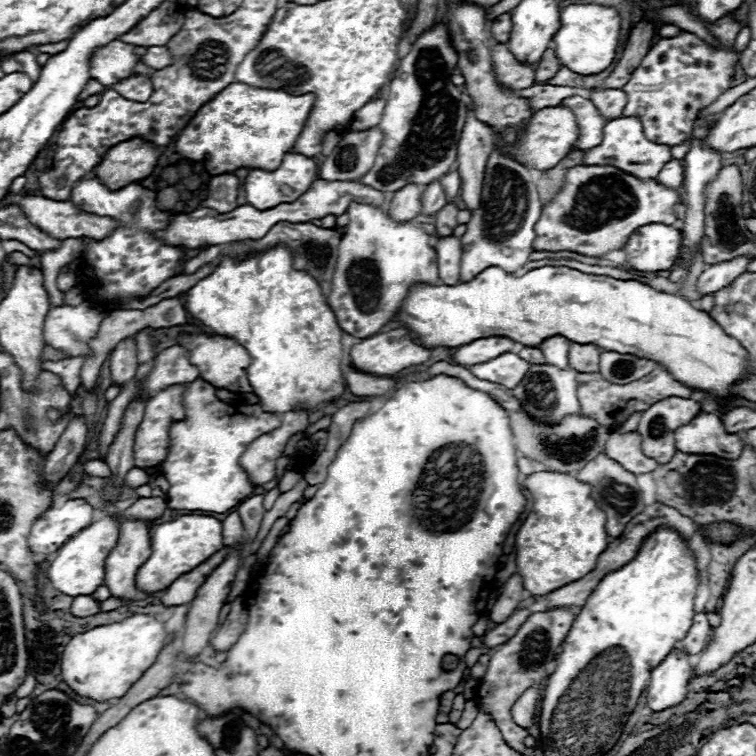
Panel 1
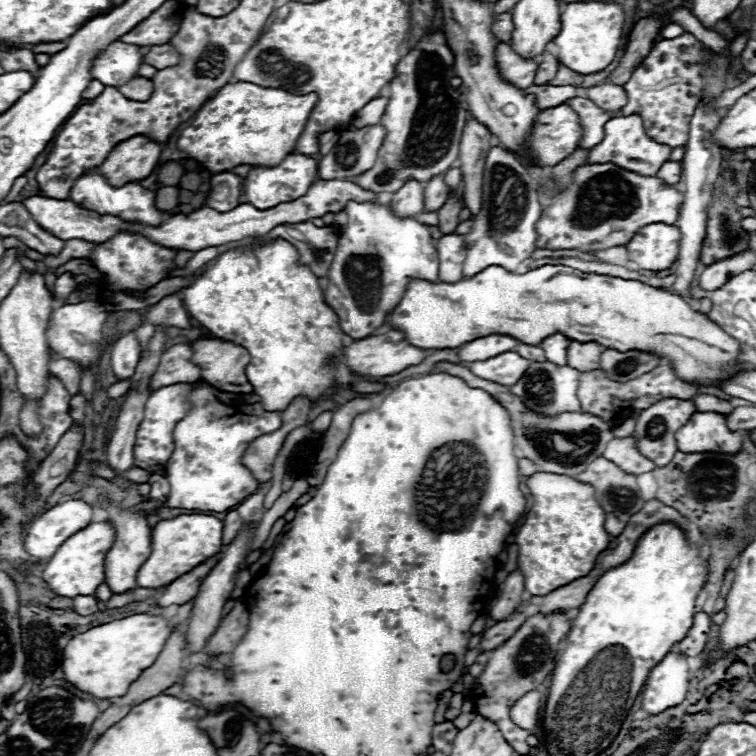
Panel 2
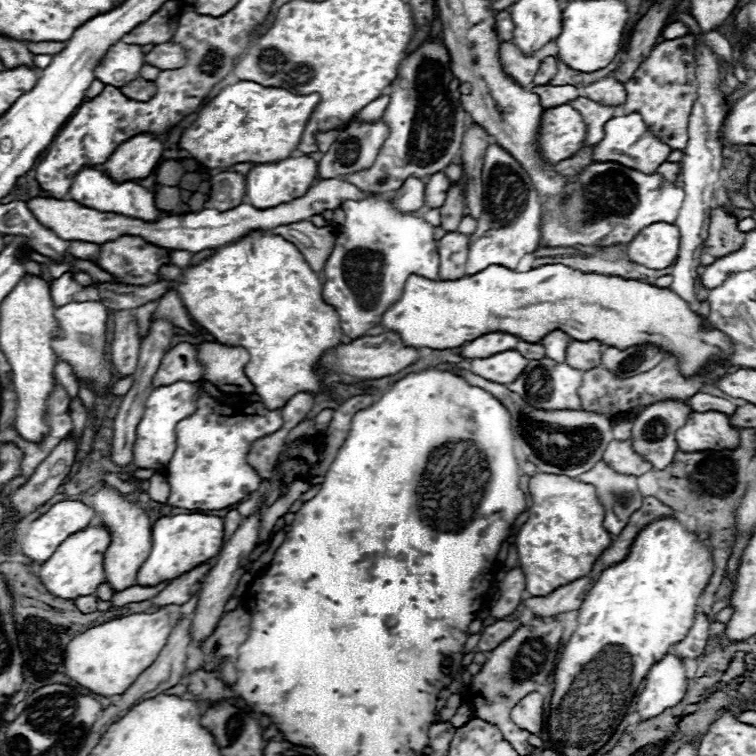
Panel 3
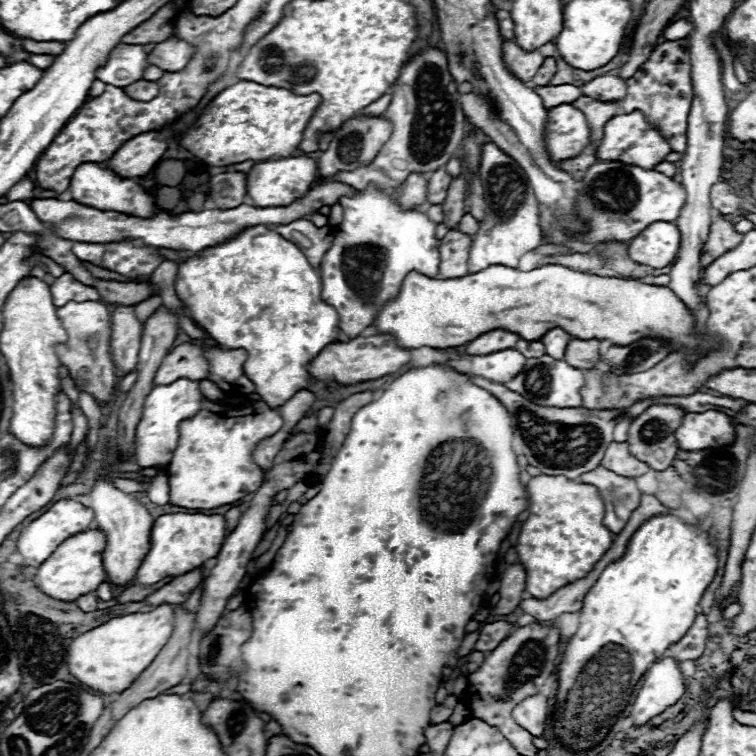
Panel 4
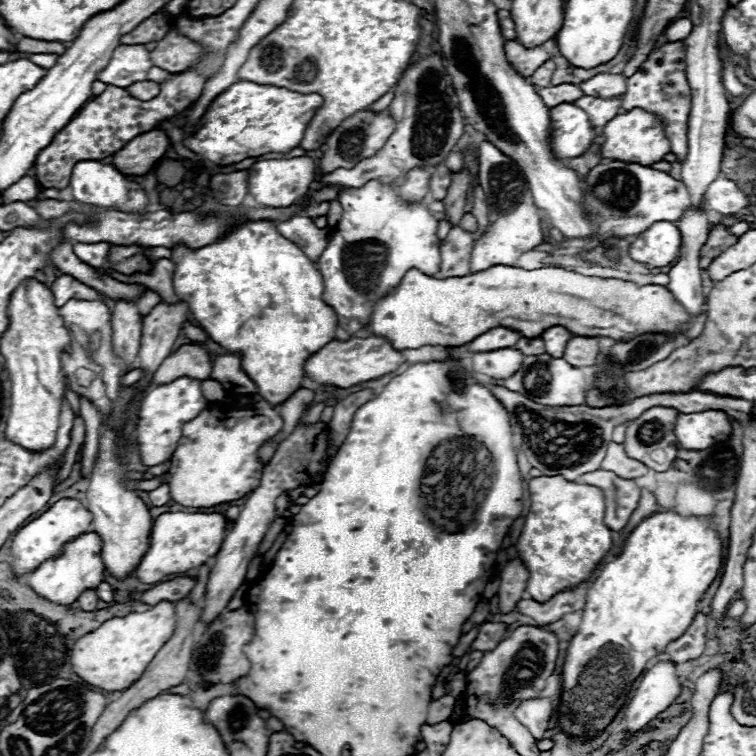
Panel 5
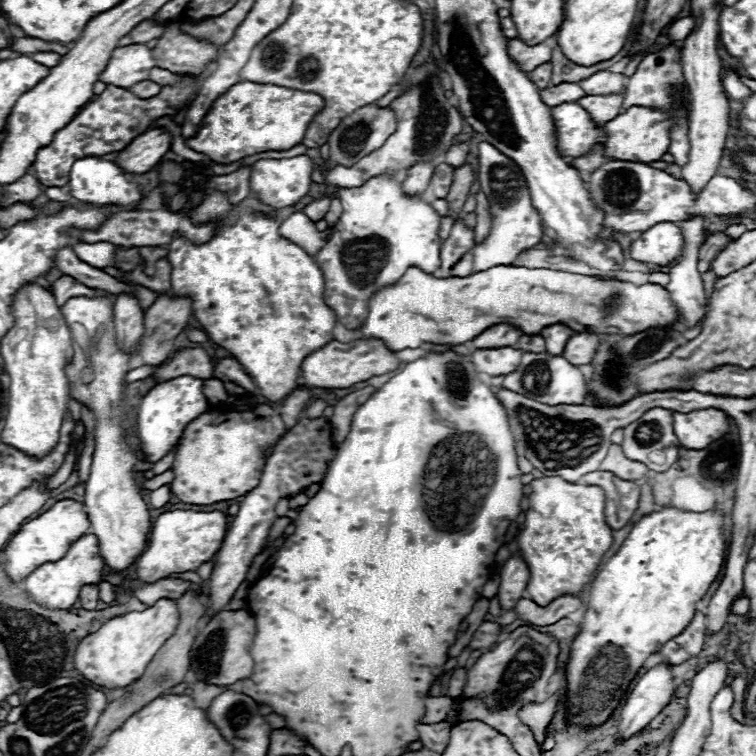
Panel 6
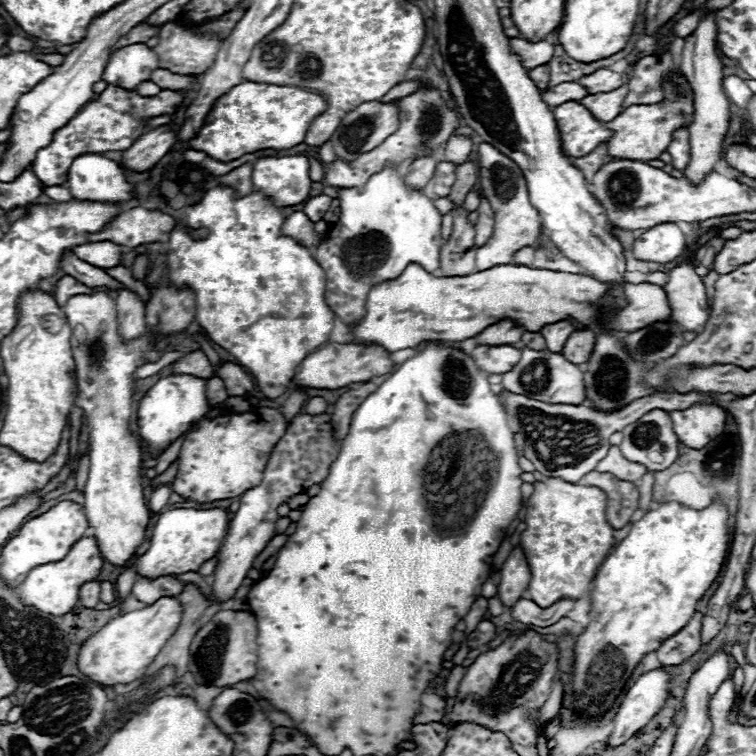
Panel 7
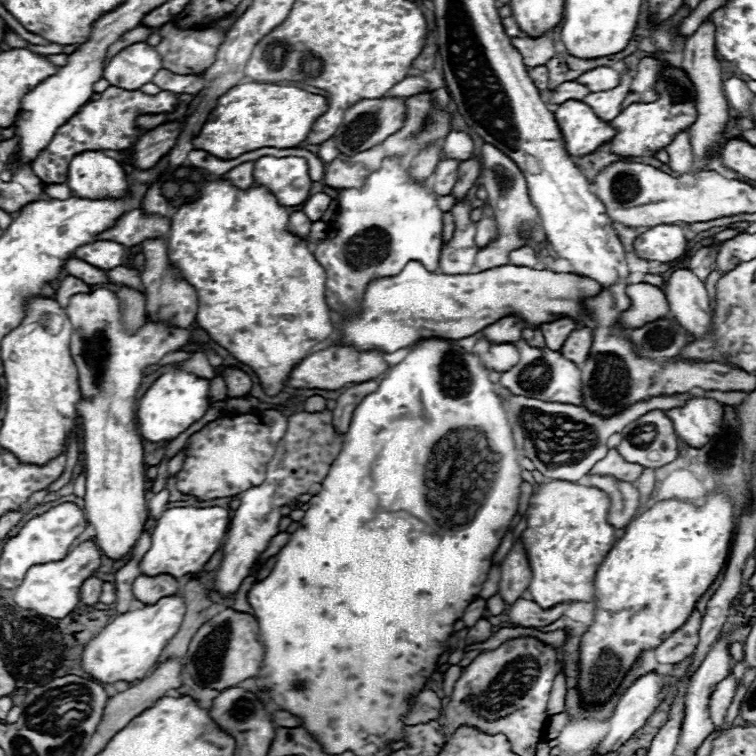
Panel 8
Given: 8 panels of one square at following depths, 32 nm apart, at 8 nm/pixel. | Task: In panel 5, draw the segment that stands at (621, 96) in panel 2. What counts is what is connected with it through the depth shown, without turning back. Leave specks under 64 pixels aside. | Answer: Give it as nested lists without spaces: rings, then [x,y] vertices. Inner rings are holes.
[[[598,74],[586,82],[580,84],[580,88],[584,88],[586,96],[604,96],[604,98],[612,98],[612,96],[624,96],[626,92],[626,78],[620,74]]]

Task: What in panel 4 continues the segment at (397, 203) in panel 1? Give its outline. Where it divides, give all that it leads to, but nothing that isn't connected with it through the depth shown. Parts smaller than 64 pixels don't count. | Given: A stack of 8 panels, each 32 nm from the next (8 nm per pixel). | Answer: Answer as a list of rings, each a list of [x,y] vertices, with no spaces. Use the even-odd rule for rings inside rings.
[[[410,174],[402,186],[396,190],[398,204],[402,208],[418,208],[426,202],[426,186],[428,186],[428,176],[426,174]]]

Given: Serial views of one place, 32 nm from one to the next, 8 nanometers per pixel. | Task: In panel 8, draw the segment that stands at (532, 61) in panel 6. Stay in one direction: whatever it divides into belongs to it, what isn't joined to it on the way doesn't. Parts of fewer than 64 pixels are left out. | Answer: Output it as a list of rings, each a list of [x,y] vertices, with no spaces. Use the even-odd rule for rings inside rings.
[[[548,36],[542,38],[512,38],[512,46],[522,54],[524,66],[544,66],[554,56],[554,42]]]

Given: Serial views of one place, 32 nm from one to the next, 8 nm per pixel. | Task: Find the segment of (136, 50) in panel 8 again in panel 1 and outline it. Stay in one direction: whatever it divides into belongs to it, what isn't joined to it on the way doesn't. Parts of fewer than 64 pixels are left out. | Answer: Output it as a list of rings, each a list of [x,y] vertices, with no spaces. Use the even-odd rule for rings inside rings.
[[[112,40],[104,48],[96,48],[90,60],[90,76],[104,86],[112,86],[134,74],[134,64],[140,58],[134,56],[134,46],[120,40]]]

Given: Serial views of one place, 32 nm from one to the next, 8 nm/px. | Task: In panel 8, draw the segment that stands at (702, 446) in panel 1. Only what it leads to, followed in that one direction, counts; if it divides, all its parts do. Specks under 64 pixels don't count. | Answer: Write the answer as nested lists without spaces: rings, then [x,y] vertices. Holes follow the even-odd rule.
[[[694,398],[684,408],[666,412],[674,424],[674,432],[692,448],[702,448],[722,428],[722,406],[712,398]]]

